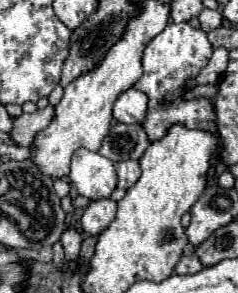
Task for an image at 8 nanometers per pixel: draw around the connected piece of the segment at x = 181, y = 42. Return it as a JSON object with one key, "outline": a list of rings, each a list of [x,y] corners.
{"outline":[[[169,23],[157,37],[149,41],[143,53],[143,77],[137,81],[137,89],[149,97],[149,111],[145,121],[141,123],[151,141],[161,139],[165,131],[175,125],[183,123],[191,129],[209,129],[217,133],[215,127],[215,111],[209,99],[195,99],[183,101],[185,83],[195,77],[211,59],[213,47],[207,39],[203,29],[193,29],[189,23]]]}

